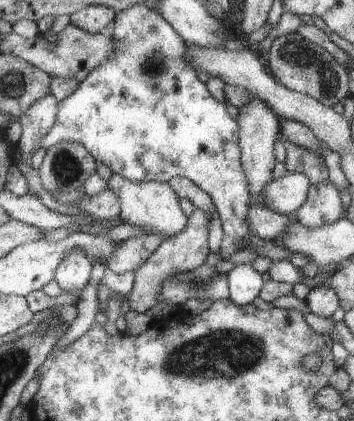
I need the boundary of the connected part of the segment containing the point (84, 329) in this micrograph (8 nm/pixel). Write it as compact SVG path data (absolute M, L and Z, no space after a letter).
M92 259L92 269L89 282L86 287L78 292L79 299L75 304L78 316L65 330L65 334L55 343L56 350L65 348L86 335L95 322L95 316L99 313L99 286L101 277L105 274L105 261Z

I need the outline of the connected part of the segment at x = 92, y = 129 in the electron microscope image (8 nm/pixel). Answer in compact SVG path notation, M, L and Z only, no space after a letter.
M135 5L127 10L118 12L111 38L112 43L115 43L115 49L112 50L108 58L88 74L87 78L79 82L78 88L76 88L76 91L71 96L59 102L59 112L55 119L55 126L52 126L49 134L41 141L41 147L48 149L60 142L81 143L95 159L96 163L101 162L108 166L113 173L122 175L123 178L132 181L157 181L168 183L168 180L172 180L174 176L186 176L186 178L190 179L190 181L200 187L200 189L208 193L210 197L212 197L214 205L216 205L217 214L220 215L220 220L222 221L222 227L224 229L224 239L222 240L222 244L220 244L218 254L221 260L228 261L232 254L238 252L238 250L246 249L249 246L248 242L250 242L250 238L256 235L249 223L249 213L251 212L253 201L251 199L250 188L247 187L247 178L246 175L244 175L242 164L242 148L239 144L240 123L228 114L227 104L225 102L220 102L220 100L216 100L216 98L210 94L207 84L200 82L197 68L187 59L190 44L181 37L179 32L176 31L158 11L152 10L152 8L148 8L148 6L145 5Z

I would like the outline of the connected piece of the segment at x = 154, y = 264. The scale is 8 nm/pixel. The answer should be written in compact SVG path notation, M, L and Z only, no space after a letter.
M195 208L189 219L187 228L181 234L164 239L160 247L135 272L134 288L128 298L130 311L147 313L158 302L157 297L166 278L175 273L193 270L206 261L209 255L210 216Z

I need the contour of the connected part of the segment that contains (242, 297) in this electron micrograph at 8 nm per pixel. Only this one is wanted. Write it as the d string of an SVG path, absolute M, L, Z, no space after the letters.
M238 264L228 274L229 297L236 305L253 303L262 294L264 278L250 264Z

